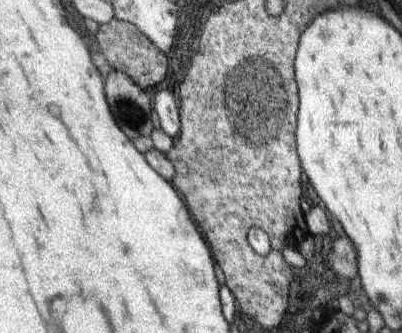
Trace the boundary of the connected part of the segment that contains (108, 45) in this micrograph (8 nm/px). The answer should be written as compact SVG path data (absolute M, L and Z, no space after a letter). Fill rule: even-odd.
M114 17L109 23L100 24L95 36L99 43L100 51L107 58L110 68L133 78L135 84L141 89L154 87L154 85L165 79L167 67L169 67L167 64L169 56L161 52L157 46L154 46L153 42L131 22L121 21Z

